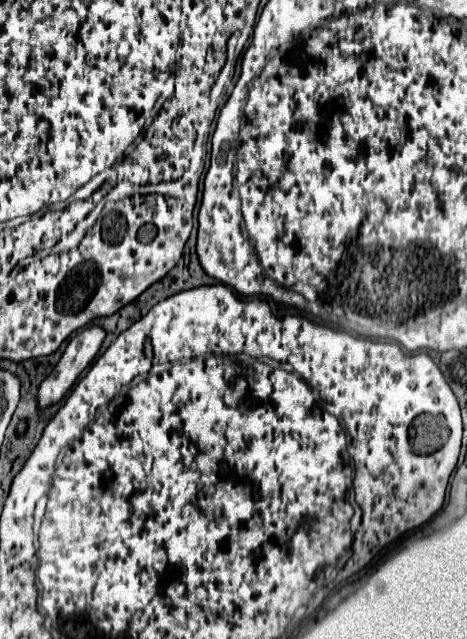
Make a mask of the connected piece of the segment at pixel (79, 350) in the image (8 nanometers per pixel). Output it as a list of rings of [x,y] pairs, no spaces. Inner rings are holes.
[[[88,327],[68,343],[66,351],[62,353],[52,373],[38,387],[38,399],[36,399],[38,411],[44,411],[50,405],[56,405],[62,401],[62,397],[70,391],[74,381],[78,379],[78,375],[96,357],[104,341],[104,335],[106,333],[102,327]]]

